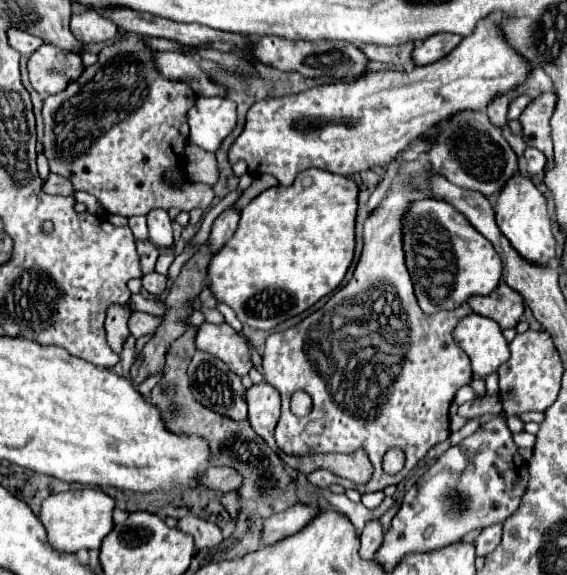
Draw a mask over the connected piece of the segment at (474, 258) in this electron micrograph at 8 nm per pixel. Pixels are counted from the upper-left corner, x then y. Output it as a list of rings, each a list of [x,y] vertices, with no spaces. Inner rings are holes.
[[[439,198],[419,200],[405,218],[405,256],[415,286],[415,296],[425,314],[455,310],[471,296],[487,296],[501,284],[501,258],[493,244],[449,202]]]

